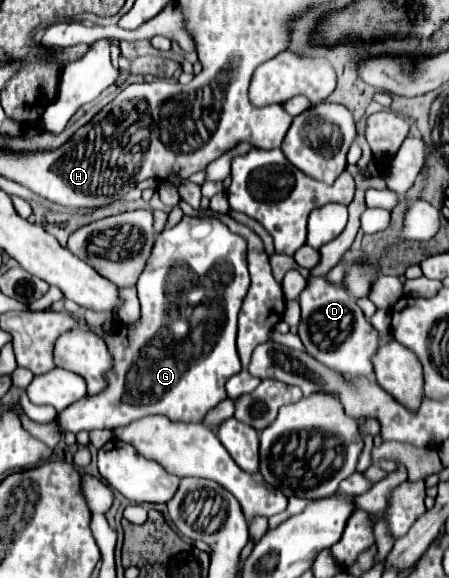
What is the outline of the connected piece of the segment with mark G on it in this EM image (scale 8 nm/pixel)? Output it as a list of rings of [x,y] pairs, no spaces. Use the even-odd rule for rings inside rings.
[[[183,215],[183,219],[173,227],[173,229],[167,229],[163,231],[161,235],[157,235],[157,241],[151,249],[151,255],[145,263],[145,269],[143,273],[139,275],[139,281],[137,281],[137,291],[139,291],[139,303],[141,303],[141,317],[135,321],[135,323],[129,323],[129,325],[119,325],[117,329],[113,329],[111,333],[105,333],[101,327],[91,327],[93,333],[97,333],[99,337],[105,339],[107,343],[107,349],[113,357],[113,367],[105,373],[105,383],[107,387],[99,393],[99,395],[85,395],[83,399],[79,399],[77,403],[69,405],[65,411],[59,413],[59,423],[61,423],[61,431],[67,433],[79,433],[79,431],[93,431],[93,429],[117,429],[117,427],[123,427],[123,425],[129,425],[131,421],[137,421],[141,417],[147,417],[147,415],[165,415],[169,417],[171,421],[189,421],[189,423],[203,423],[205,415],[215,409],[225,397],[227,397],[227,391],[225,391],[225,383],[229,381],[229,377],[237,375],[241,371],[241,361],[239,361],[239,355],[237,355],[237,347],[235,347],[235,335],[237,335],[237,313],[241,309],[241,303],[243,303],[243,297],[247,295],[247,289],[249,289],[249,271],[247,271],[247,241],[241,237],[241,235],[235,235],[227,229],[225,223],[221,223],[219,219],[215,217],[189,217],[189,215]]]

